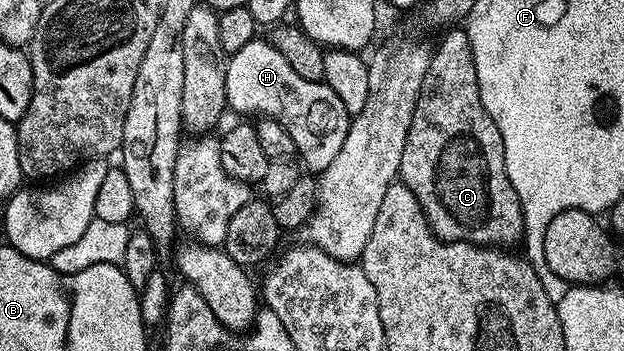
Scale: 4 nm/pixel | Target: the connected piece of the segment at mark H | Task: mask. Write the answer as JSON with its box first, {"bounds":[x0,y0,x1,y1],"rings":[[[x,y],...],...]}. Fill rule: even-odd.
{"bounds":[226,39,350,174],"rings":[[[267,39],[246,42],[242,50],[228,56],[226,98],[231,111],[257,112],[257,117],[281,124],[290,134],[303,167],[312,174],[324,172],[346,142],[350,117],[342,98],[330,90],[328,83],[302,78]]]}

